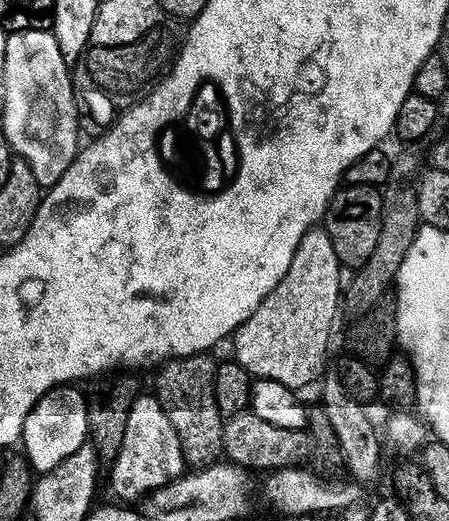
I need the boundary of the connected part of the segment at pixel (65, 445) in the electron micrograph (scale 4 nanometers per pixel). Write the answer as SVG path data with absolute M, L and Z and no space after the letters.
M75 386L55 388L29 414L29 418L23 427L21 445L27 453L25 459L36 473L46 474L57 470L77 450L88 447L91 427L87 417L88 397L79 393Z

